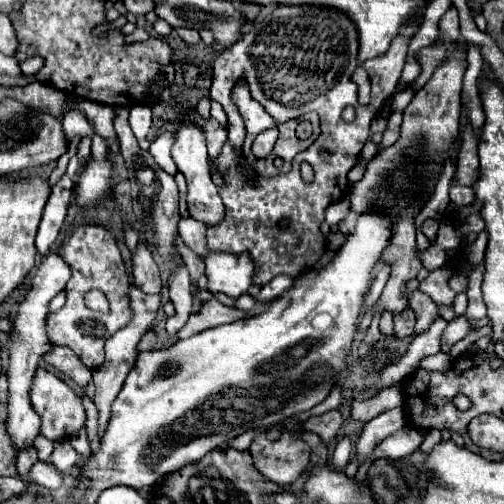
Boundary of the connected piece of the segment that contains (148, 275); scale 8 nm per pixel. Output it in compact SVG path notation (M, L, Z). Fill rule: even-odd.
M138 244L138 250L132 256L132 260L134 260L134 270L132 270L134 286L146 294L160 294L163 287L162 280L150 250L144 244Z

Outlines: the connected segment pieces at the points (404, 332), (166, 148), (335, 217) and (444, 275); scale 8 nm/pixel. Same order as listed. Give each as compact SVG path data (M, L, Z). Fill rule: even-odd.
M408 308L402 312L396 312L394 316L394 334L398 338L406 338L414 334L414 324L416 324L416 314Z
M164 132L150 146L150 154L158 162L158 166L164 168L164 171L170 175L175 175L178 172L177 166L171 157L171 148L174 143L174 132Z
M340 200L340 202L330 204L330 206L326 208L326 222L328 222L330 226L336 226L342 218L346 218L348 210L350 210L348 200Z
M446 264L446 268L438 268L430 272L426 280L420 282L420 290L428 294L436 304L452 304L456 292L448 286L448 276L452 274L452 266Z

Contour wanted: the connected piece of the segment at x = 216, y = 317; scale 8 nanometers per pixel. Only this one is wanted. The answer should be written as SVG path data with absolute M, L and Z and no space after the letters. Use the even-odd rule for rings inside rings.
M208 300L202 304L202 308L198 312L194 312L186 326L178 332L178 338L190 338L192 334L198 334L202 330L220 326L220 324L232 324L238 322L242 318L248 318L248 314L244 310L238 308L228 308L224 304L220 304L218 300Z

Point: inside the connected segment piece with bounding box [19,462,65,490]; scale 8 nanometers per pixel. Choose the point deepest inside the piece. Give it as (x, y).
(45, 474)

